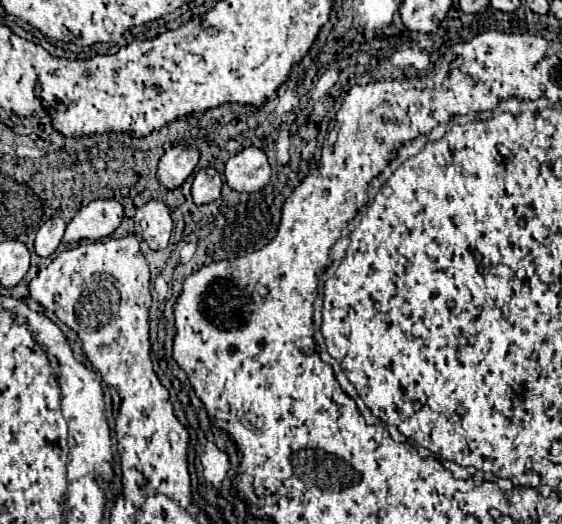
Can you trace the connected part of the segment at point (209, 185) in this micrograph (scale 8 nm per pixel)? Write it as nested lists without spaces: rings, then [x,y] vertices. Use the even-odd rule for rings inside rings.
[[[213,167],[207,169],[199,169],[195,173],[193,179],[193,187],[191,187],[191,197],[195,201],[195,205],[205,205],[205,203],[213,203],[215,199],[219,199],[221,195],[221,177]]]

